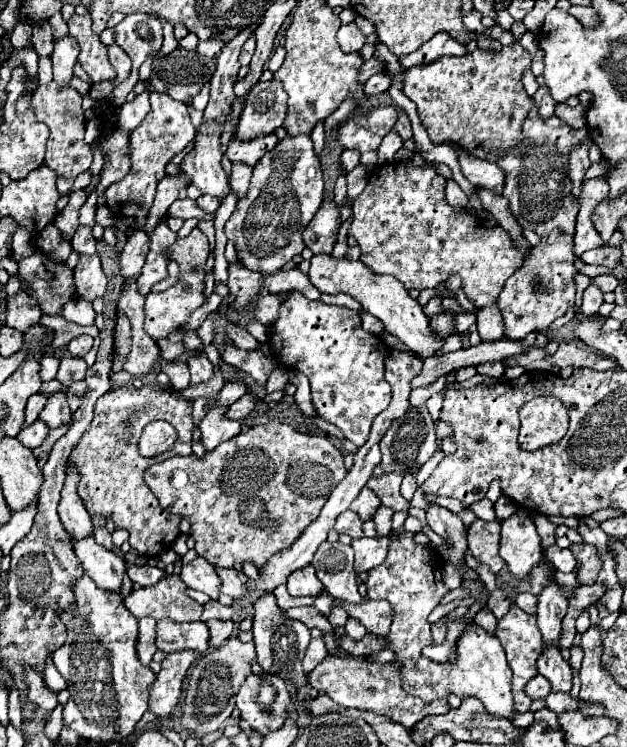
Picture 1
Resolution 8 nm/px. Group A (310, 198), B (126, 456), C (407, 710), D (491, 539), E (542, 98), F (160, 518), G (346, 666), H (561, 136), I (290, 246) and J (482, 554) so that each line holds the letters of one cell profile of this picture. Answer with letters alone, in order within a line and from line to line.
A I
B F
C G
D J
E
H

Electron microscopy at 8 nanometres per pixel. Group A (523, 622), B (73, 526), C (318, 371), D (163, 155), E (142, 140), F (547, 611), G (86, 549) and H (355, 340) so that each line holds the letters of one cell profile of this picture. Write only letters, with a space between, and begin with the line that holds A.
A
B
C H
D E
F
G

